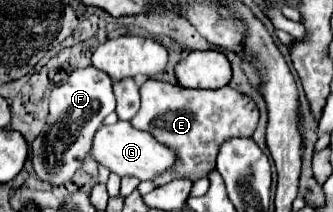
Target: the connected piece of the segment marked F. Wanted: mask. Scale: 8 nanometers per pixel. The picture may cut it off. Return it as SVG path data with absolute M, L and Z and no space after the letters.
M93 65L85 69L75 69L65 83L57 85L51 91L45 131L31 143L31 163L35 175L53 187L67 183L89 153L95 131L101 127L103 119L113 111L115 97L111 77L95 69Z

